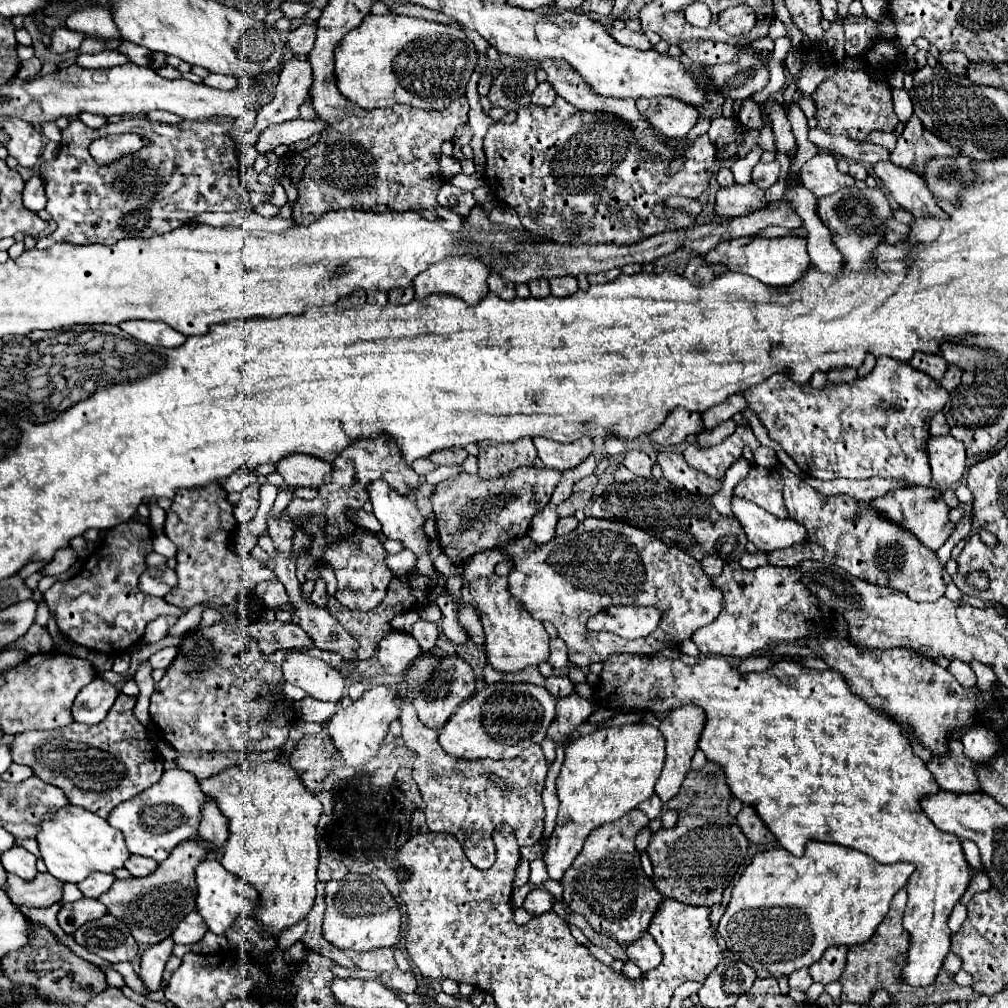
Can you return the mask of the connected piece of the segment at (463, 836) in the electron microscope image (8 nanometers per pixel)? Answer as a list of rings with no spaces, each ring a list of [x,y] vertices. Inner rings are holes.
[[[403,700],[401,702],[401,714],[399,714],[399,722],[403,726],[401,738],[405,742],[407,748],[411,748],[415,752],[415,766],[413,766],[413,780],[417,782],[421,796],[425,800],[425,816],[427,816],[427,826],[433,832],[449,832],[453,836],[457,836],[457,840],[461,842],[465,856],[469,858],[469,862],[473,862],[475,868],[485,870],[493,864],[495,860],[495,852],[493,852],[493,828],[497,824],[509,824],[515,828],[517,834],[517,842],[519,846],[533,846],[541,834],[543,834],[543,818],[545,818],[545,808],[541,804],[541,790],[545,784],[545,776],[547,776],[547,760],[541,752],[541,746],[529,746],[519,758],[513,760],[453,760],[449,756],[445,756],[445,750],[439,746],[437,742],[437,732],[431,728],[425,728],[419,720],[417,714],[413,710],[413,704]]]

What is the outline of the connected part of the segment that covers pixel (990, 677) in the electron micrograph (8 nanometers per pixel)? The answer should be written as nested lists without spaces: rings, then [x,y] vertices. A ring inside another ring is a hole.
[[[973,664],[971,668],[973,668],[973,672],[977,674],[977,688],[979,688],[981,692],[983,692],[983,690],[987,690],[987,688],[993,688],[993,686],[997,686],[997,684],[999,684],[993,672],[983,670],[983,668],[985,668],[983,664]]]

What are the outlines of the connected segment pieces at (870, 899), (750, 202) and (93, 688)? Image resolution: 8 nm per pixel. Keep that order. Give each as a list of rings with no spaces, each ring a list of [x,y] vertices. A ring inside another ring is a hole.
[[[809,842],[805,856],[801,858],[795,858],[783,848],[759,852],[753,856],[751,864],[737,880],[731,894],[731,902],[727,904],[727,912],[719,920],[717,930],[727,942],[727,948],[753,970],[769,970],[775,978],[789,976],[799,968],[815,964],[829,946],[865,944],[885,918],[895,892],[907,886],[907,880],[913,870],[915,866],[909,862],[885,866],[877,864],[871,856],[865,856],[859,850],[821,842]]]
[[[747,184],[747,186],[729,186],[729,188],[721,188],[717,192],[717,202],[715,202],[715,212],[719,216],[725,218],[733,218],[733,216],[745,216],[751,214],[755,210],[761,210],[767,206],[765,200],[765,192],[761,188],[755,188],[755,184]]]
[[[97,674],[77,694],[75,704],[73,704],[73,718],[83,724],[97,724],[107,716],[117,696],[119,696],[119,690]]]

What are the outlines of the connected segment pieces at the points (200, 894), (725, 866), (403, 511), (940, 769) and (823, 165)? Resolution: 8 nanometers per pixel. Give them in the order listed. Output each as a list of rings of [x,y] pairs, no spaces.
[[[205,858],[197,870],[195,870],[195,882],[197,882],[197,912],[203,916],[207,928],[213,934],[223,934],[237,916],[245,912],[253,912],[257,908],[257,892],[239,880],[239,876],[233,876],[233,872],[227,872],[219,860]]]
[[[707,762],[701,770],[691,770],[685,776],[679,794],[667,804],[667,808],[681,812],[675,828],[657,830],[647,848],[653,864],[653,884],[661,896],[691,906],[713,906],[721,902],[723,890],[733,882],[749,848],[749,840],[735,818],[727,814],[729,800],[731,792],[725,788],[721,766]]]
[[[377,480],[369,486],[369,498],[371,498],[371,504],[373,504],[373,514],[377,516],[377,520],[381,522],[383,526],[383,534],[391,540],[399,540],[407,550],[411,550],[415,556],[417,556],[417,564],[415,564],[415,574],[421,574],[427,578],[429,582],[429,596],[431,598],[439,598],[439,596],[447,596],[449,590],[447,590],[447,584],[445,584],[445,576],[437,574],[435,566],[433,566],[433,560],[429,558],[429,538],[423,530],[423,524],[425,524],[425,518],[421,516],[419,508],[415,506],[413,500],[409,500],[409,496],[401,496],[397,492],[391,492],[391,488]]]
[[[951,740],[951,752],[947,756],[935,756],[927,768],[935,776],[937,784],[955,794],[971,794],[981,792],[975,766],[973,762],[963,754],[961,740]]]
[[[819,152],[817,156],[813,156],[811,160],[807,160],[807,162],[803,164],[803,186],[809,188],[817,198],[829,196],[829,194],[833,194],[833,192],[837,192],[837,190],[841,190],[841,188],[853,186],[853,184],[855,184],[855,180],[853,180],[849,174],[843,176],[843,174],[837,170],[835,158],[833,158],[831,154],[827,154],[827,152]]]

